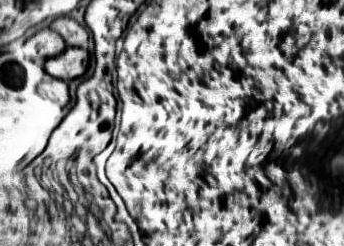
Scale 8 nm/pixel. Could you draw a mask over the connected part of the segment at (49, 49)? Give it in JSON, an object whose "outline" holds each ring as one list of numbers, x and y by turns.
{"outline":[[42,29,24,43,24,53,36,63,44,63,48,57,56,57,64,49,66,49,64,39,52,29]]}

